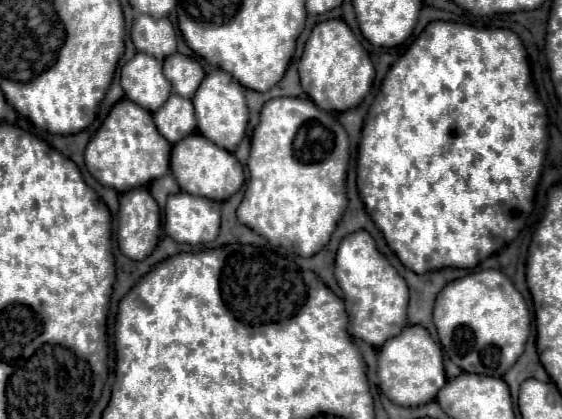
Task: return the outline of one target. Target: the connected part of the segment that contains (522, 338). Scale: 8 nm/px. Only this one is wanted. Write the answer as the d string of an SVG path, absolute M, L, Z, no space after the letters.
M479 270L449 282L433 308L439 342L463 372L503 376L523 354L529 336L529 310L513 282L499 270Z

